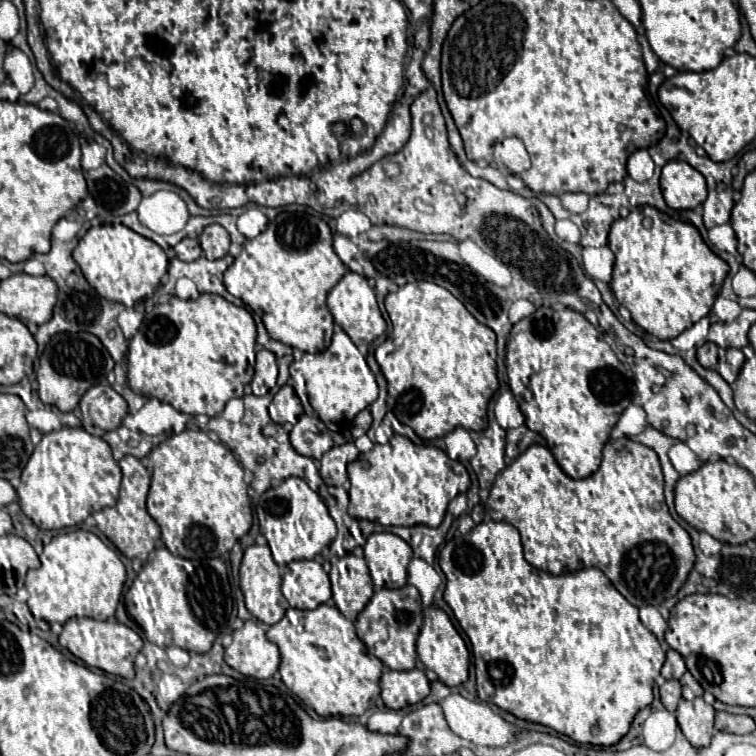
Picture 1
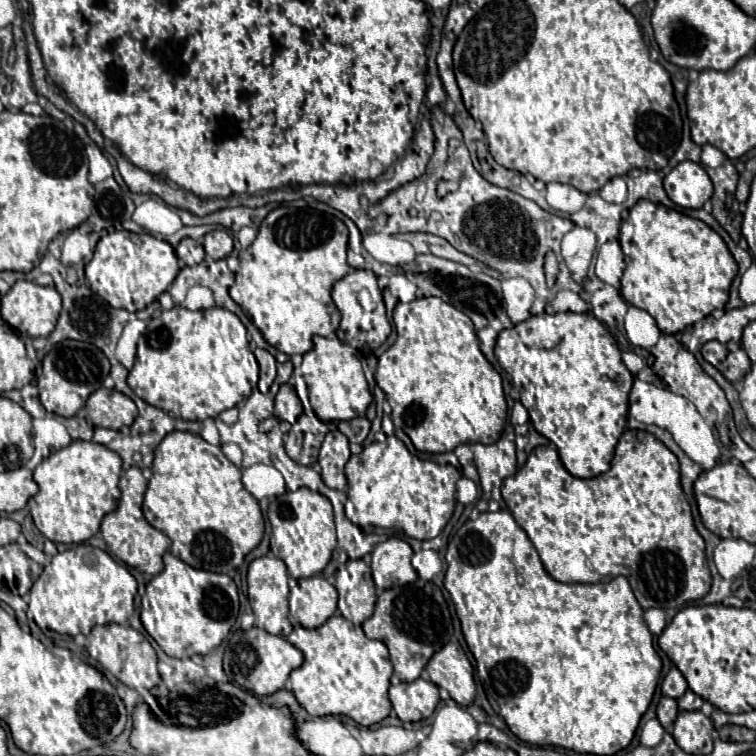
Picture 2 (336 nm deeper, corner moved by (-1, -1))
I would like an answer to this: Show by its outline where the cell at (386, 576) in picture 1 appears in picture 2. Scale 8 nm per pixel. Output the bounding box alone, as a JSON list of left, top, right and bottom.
[372,538,418,590]

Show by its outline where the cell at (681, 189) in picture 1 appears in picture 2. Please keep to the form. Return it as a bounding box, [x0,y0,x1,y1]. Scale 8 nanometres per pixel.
[664,162,712,208]

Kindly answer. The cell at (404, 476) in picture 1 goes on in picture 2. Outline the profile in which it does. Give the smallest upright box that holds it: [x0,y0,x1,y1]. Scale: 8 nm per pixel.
[344,436,460,540]

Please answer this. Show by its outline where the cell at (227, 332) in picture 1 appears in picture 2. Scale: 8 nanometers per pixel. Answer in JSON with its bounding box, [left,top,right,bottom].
[128,306,258,422]

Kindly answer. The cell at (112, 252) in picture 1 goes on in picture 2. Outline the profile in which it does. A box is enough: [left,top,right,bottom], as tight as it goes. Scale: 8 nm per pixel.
[86,230,178,312]

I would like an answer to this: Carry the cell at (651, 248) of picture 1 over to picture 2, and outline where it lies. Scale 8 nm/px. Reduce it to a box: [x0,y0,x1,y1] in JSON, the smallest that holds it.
[618,200,738,334]

